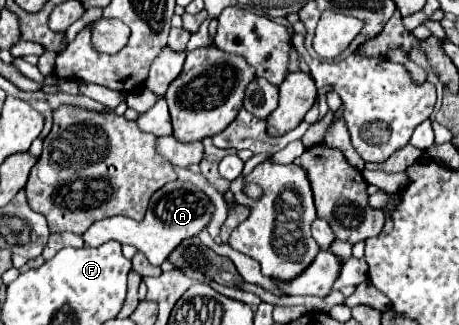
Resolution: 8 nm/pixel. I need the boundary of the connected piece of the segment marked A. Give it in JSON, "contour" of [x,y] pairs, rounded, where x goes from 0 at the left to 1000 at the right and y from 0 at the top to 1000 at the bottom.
{"contour":[[[373,557],[333,594],[312,680],[290,680],[277,668],[237,668],[237,674],[203,686],[181,723],[181,735],[185,735],[185,754],[194,760],[216,760],[233,742],[255,742],[264,754],[290,754],[320,785],[325,809],[351,815],[399,735],[434,723],[455,692],[464,655],[468,655],[468,631],[420,563]]]}

